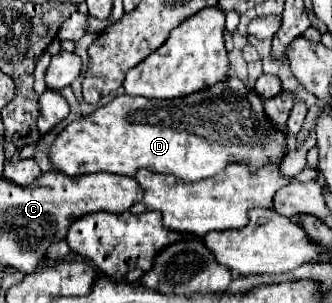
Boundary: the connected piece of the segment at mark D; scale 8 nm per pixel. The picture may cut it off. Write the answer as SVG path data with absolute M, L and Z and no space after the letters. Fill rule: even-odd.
M229 78L211 88L175 100L149 100L127 94L117 96L109 104L97 108L93 114L81 116L79 120L63 128L49 146L47 156L53 168L69 178L93 172L135 176L137 170L147 168L151 172L175 174L181 180L193 182L215 176L227 166L227 162L247 162L251 170L263 166L267 160L279 162L287 154L287 150L289 138L283 132L271 128L271 122L263 112L263 100L255 96L255 92L241 80Z

